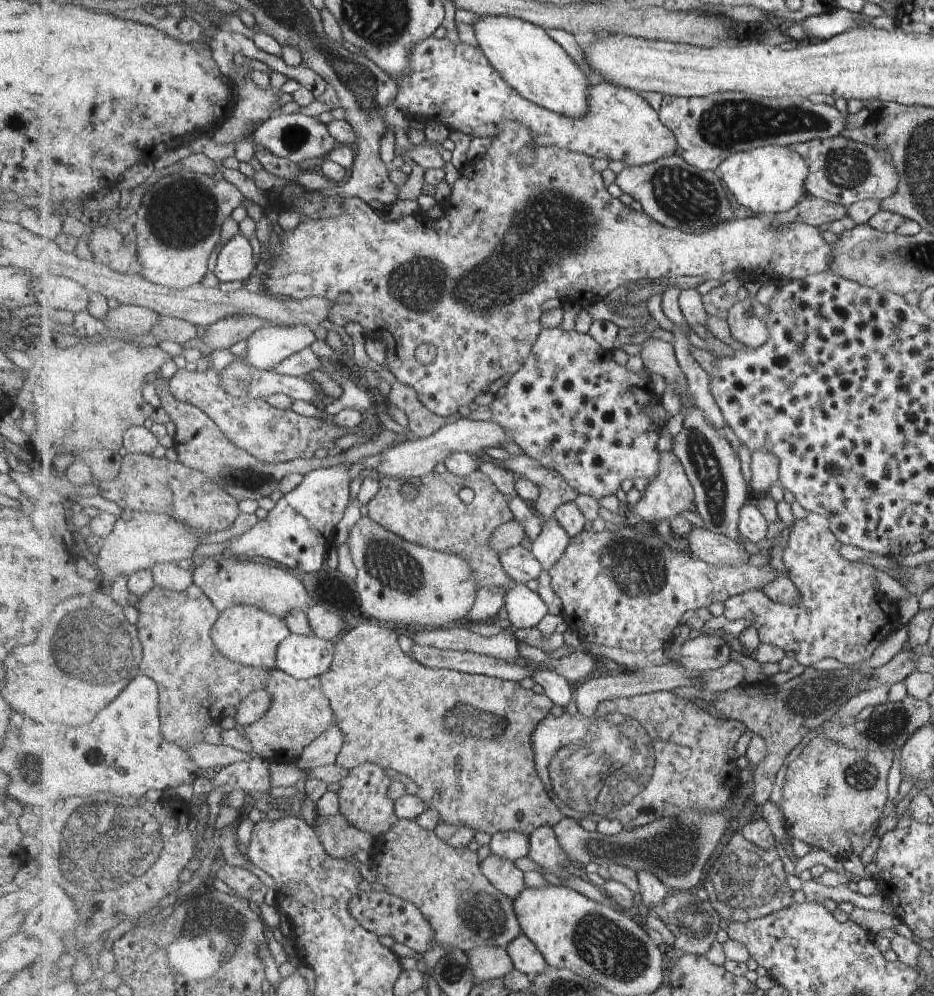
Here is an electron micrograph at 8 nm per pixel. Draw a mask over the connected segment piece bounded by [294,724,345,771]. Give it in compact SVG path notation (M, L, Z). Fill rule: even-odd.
M333 724L308 748L305 748L305 751L294 762L297 768L306 771L336 764L343 744L345 744L344 734L338 725Z

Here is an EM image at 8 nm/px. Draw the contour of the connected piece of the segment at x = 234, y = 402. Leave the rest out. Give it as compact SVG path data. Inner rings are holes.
M180 369L169 385L174 397L200 407L236 446L251 452L262 462L271 464L311 458L319 448L331 448L335 440L349 432L330 418L307 418L292 410L275 408L261 398L236 398L225 392L219 382L216 370L189 372Z

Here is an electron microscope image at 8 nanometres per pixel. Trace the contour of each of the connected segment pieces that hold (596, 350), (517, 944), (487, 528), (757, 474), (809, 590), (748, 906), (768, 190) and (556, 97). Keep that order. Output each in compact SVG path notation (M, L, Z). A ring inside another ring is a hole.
M561 328L543 329L540 337L537 340L536 345L533 346L532 354L529 354L529 358L525 362L525 365L519 372L515 372L510 376L509 384L505 388L502 397L495 396L493 402L490 404L491 417L490 420L501 424L505 428L505 432L509 434L509 438L513 441L524 455L537 460L541 466L548 467L549 470L555 470L555 472L561 474L567 480L570 486L573 486L580 495L589 495L593 498L600 500L605 496L615 495L621 489L621 484L625 480L631 480L634 482L639 478L647 478L647 480L655 481L659 473L661 472L661 460L664 459L664 452L657 449L657 440L659 440L661 428L653 422L653 418L645 412L649 406L651 406L651 400L659 400L654 392L653 385L650 378L645 377L647 368L641 368L636 371L629 371L626 368L626 364L620 365L615 362L612 352L605 352L597 340L590 336L589 333L579 333L576 330L561 330Z
M523 933L515 938L506 949L511 956L511 960L513 960L515 969L523 972L523 974L534 977L549 968L541 950L538 950L537 946Z
M477 469L470 476L459 478L446 471L444 474L433 472L424 478L413 479L413 484L421 484L417 488L419 496L415 500L405 500L401 488L395 486L401 484L402 480L380 477L379 482L380 489L367 504L368 515L372 520L413 544L433 546L436 550L449 550L469 558L478 587L501 586L506 594L515 588L517 583L505 571L500 554L489 546L493 532L514 520L513 512L507 504L508 498L487 474ZM465 487L474 490L474 501L470 504L459 498L459 490Z
M755 450L752 452L750 468L750 486L763 499L769 493L769 488L780 482L780 460L769 450Z
M810 514L803 520L794 523L790 528L788 545L784 547L784 567L789 573L791 581L801 592L801 606L789 606L781 602L773 602L765 595L764 590L749 590L745 594L739 594L729 598L724 603L723 616L729 621L751 620L758 630L761 642L778 645L785 651L795 654L798 663L804 669L812 669L812 666L825 658L833 658L844 664L861 664L861 660L867 660L871 656L869 650L875 650L893 630L899 628L897 622L897 606L887 600L887 596L879 590L877 582L877 570L871 564L863 562L849 562L841 556L843 544L837 539L831 530L829 518L821 514ZM831 650L845 650L845 652L859 652L859 654L829 654Z
M743 831L735 833L709 869L702 887L702 895L711 902L715 912L725 920L747 923L794 903L793 890L785 879L783 862L777 848L765 850L747 840Z
M773 145L737 152L723 162L716 174L739 205L762 217L775 217L792 210L807 195L805 180L809 177L809 166L792 146Z
M483 15L473 26L489 62L525 100L567 118L586 118L589 114L589 90L594 81L585 76L577 62L545 29L521 18L489 15Z

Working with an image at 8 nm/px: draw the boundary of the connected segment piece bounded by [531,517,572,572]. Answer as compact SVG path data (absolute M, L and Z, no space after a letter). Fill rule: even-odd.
M553 517L544 524L541 535L532 542L531 550L543 569L550 572L563 558L571 542L572 538L567 530Z

